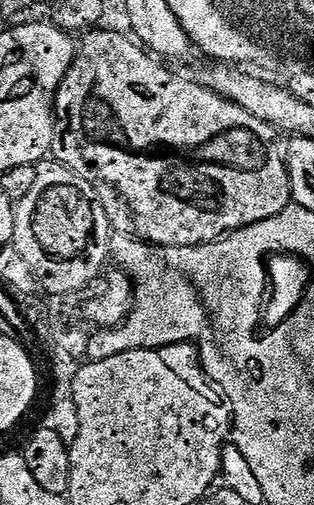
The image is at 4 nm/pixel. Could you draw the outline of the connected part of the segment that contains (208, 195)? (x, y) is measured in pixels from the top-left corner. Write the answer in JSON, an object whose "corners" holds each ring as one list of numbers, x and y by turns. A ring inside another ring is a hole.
{"corners":[[91,30,83,33,83,51,79,53,78,59,73,63,63,82,60,90,56,93,56,119,58,121,58,139,54,145,54,156,59,163,64,164,74,174,86,178,90,186,98,194,102,206,108,215,108,221,112,223,113,229,117,233,121,232,121,237,142,240,146,244,155,244,161,248,193,248,203,244,212,244,215,240,220,240,228,236,231,232,242,230,246,226,254,226,258,222,266,222,266,218,274,218,282,214,293,203,292,183,288,173,286,163,286,144,281,133,275,128,271,128,266,122,254,118,242,106,234,102,224,100,217,92,211,92,209,88,203,88,196,83,195,79,179,76,176,72,171,72,167,68,167,63,161,62,153,53,145,50,127,31,124,32,102,32,103,30],[106,104,108,118,106,122,112,122,116,128,106,138,92,136,88,132,88,116,92,112,92,106,102,106]]}

